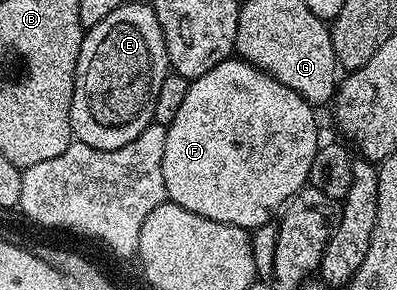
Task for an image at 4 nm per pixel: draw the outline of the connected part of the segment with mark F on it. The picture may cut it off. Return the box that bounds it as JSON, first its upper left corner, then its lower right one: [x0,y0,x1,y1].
[162,56,320,232]

